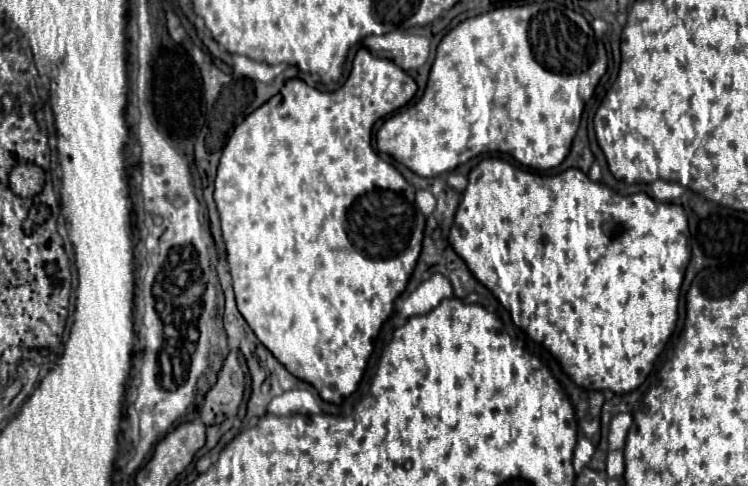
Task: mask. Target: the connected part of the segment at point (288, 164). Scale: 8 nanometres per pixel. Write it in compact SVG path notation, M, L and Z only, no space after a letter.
M361 47L353 59L353 69L349 79L335 93L321 93L313 87L307 87L301 79L291 79L285 85L285 91L271 97L265 105L255 109L251 117L247 117L241 125L235 127L229 143L223 149L217 179L215 179L215 203L221 217L223 239L227 245L227 261L233 277L233 289L237 297L237 309L243 319L249 323L257 339L275 355L275 359L297 379L313 385L319 397L327 403L341 403L351 393L355 393L367 359L373 351L373 339L383 327L383 323L391 317L395 309L395 301L405 291L407 281L417 265L421 253L423 233L417 229L417 209L415 209L415 189L405 181L405 177L389 163L385 163L371 147L371 129L375 121L381 117L405 107L417 91L417 83L401 71L393 61L373 57L365 47Z

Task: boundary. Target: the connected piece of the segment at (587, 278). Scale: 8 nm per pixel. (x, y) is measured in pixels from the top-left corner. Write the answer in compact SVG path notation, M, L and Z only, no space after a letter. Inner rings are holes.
M491 157L483 159L471 173L469 173L469 185L463 193L463 201L457 209L455 223L449 233L449 243L455 249L455 253L467 263L469 271L475 275L479 283L483 283L495 297L497 301L511 313L513 323L523 329L533 341L545 345L561 363L563 371L583 389L595 389L595 391L613 391L613 393L629 393L637 389L647 375L651 373L655 359L663 351L667 339L671 337L675 325L677 325L677 307L679 307L679 291L683 283L683 275L691 257L689 251L689 241L687 241L687 215L681 205L677 203L657 203L645 193L621 197L613 189L591 181L583 171L579 169L567 169L557 175L543 175L543 173L531 173L523 171L521 167L511 165L509 161ZM517 263L527 263L529 265L529 277L525 279L531 281L531 285L521 293L517 289Z

